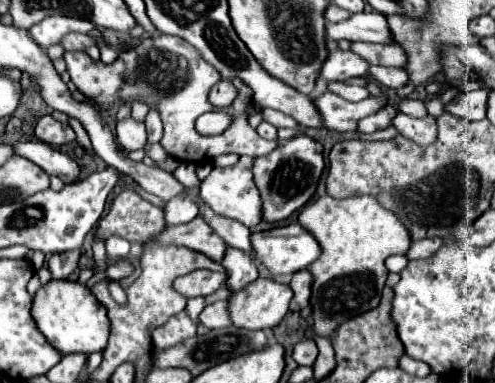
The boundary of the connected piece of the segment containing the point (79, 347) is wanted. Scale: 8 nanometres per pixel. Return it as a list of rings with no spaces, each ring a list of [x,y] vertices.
[[[49,281],[43,285],[33,297],[31,315],[43,337],[63,355],[69,353],[85,353],[91,355],[95,351],[103,351],[109,339],[109,317],[105,307],[93,297],[93,293],[81,285],[79,281]]]

